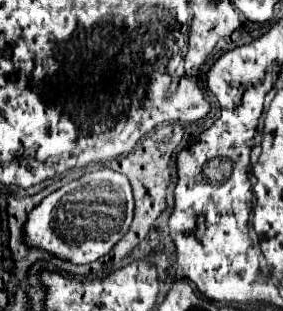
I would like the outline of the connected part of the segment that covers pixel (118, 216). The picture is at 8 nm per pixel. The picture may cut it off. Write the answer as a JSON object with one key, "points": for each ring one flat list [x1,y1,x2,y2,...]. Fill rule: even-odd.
{"points":[[99,169,47,195,27,215,21,241,27,249,45,251,73,265,89,265,107,255,113,245,129,231,131,217,133,195,127,177,111,169]]}

